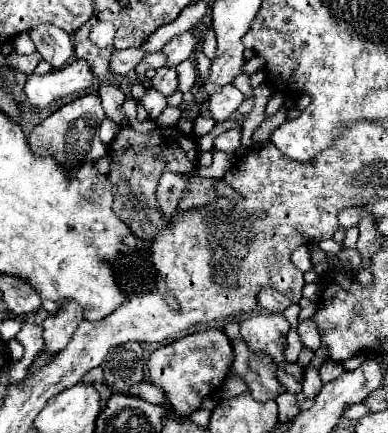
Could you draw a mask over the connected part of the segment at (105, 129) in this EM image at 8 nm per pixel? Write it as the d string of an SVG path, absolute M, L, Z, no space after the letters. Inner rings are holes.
M104 119L102 125L100 125L100 139L104 145L108 145L118 133L118 125L112 121L112 119Z

